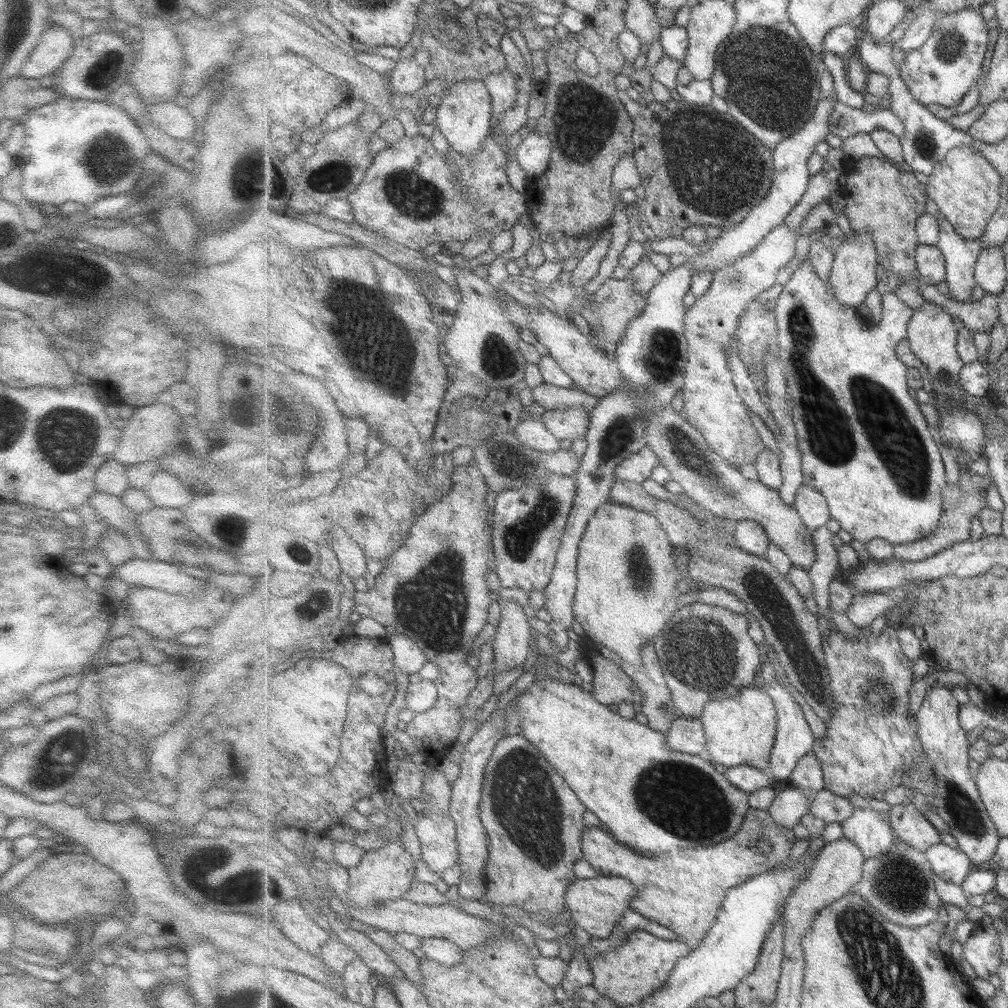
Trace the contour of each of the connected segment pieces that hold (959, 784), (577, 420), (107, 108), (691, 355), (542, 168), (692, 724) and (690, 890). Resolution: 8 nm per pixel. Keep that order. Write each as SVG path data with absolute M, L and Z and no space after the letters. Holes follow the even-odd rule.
M935 686L917 713L917 734L937 775L937 814L947 824L947 832L957 840L959 849L967 854L977 867L994 857L1002 835L987 813L976 779L971 778L969 760L972 759L967 732L963 730L959 720L961 709L962 704L955 697L954 690L945 686Z
M583 407L545 411L541 418L546 427L561 440L586 438L590 429L590 412Z
M61 95L53 102L33 108L28 114L24 141L16 163L22 170L21 191L29 203L61 207L63 203L71 201L87 208L99 198L131 190L139 180L137 176L151 147L141 128L119 105L107 100L79 100Z
M785 224L777 226L762 242L754 252L731 263L727 267L714 274L713 285L703 295L695 298L695 303L688 309L685 316L685 336L688 341L688 363L686 366L686 383L683 396L683 410L687 414L688 421L697 429L702 431L709 446L722 455L725 460L734 462L738 466L743 464L755 465L759 453L767 450L767 446L761 440L751 416L750 408L743 402L738 393L738 387L733 382L731 369L728 361L727 351L731 351L731 339L736 337L741 315L747 310L749 303L757 299L761 292L769 290L777 283L780 275L789 270L791 262L795 258L797 239L800 237L798 230L791 230Z
M533 129L515 149L515 158L529 176L540 178L549 169L554 146L546 134Z
M682 716L675 718L666 734L667 744L671 750L706 756L707 737L705 737L704 727L699 719Z
M751 807L742 829L734 837L710 847L679 850L679 854L667 858L649 858L620 843L609 832L590 827L582 834L582 851L583 858L598 875L628 878L634 883L638 896L634 898L631 909L670 928L681 940L697 948L716 923L727 893L746 880L767 873L773 866L785 862L795 842L797 838L791 828L775 823L768 810ZM761 838L768 840L769 852L761 852L757 848Z

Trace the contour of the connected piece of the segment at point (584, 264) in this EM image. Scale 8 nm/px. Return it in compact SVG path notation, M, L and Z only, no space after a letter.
M605 231L599 235L593 246L572 272L571 282L575 283L574 286L583 286L599 272L601 262L607 256L609 244L611 244L611 232Z

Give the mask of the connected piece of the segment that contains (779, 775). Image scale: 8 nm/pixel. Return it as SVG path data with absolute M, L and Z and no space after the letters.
M775 679L775 682L770 686L762 687L765 688L765 691L770 692L770 696L774 699L778 712L778 732L776 734L773 751L771 752L769 773L773 780L790 778L799 760L812 753L815 747L815 740L817 739L813 735L812 728L809 726L809 722L807 722L801 706L797 704L797 700L793 700L793 698L785 692L787 688L785 688L781 682L777 682L777 679Z

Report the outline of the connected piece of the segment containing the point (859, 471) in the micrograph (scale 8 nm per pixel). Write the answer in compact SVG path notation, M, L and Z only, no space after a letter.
M807 259L803 262L803 266L795 272L788 272L784 280L783 291L775 300L774 313L777 317L779 343L777 348L781 348L781 356L787 362L785 370L787 370L787 380L789 388L789 399L792 407L792 417L798 430L798 443L802 456L802 469L804 472L805 485L814 487L815 490L826 495L828 505L830 506L830 516L836 520L838 524L850 534L852 539L864 543L868 543L874 538L884 538L891 544L903 545L915 541L921 541L931 536L934 530L938 528L940 518L944 513L943 493L947 486L947 478L945 474L945 464L941 458L941 446L935 442L925 416L919 408L921 404L917 399L911 396L909 384L907 384L907 370L909 366L905 366L899 358L897 358L897 344L907 339L909 334L909 325L911 317L914 316L914 308L911 308L898 294L893 292L885 293L885 300L895 300L883 306L883 314L881 314L881 322L871 326L864 323L857 316L858 307L848 307L832 293L830 286L827 285L817 274L811 260Z

